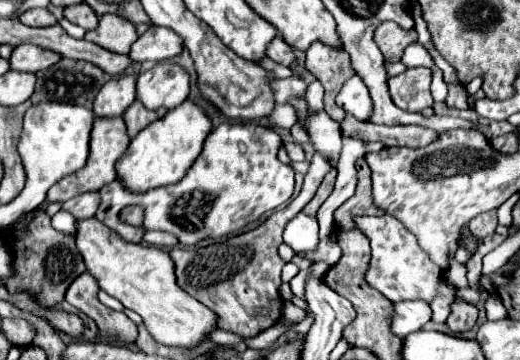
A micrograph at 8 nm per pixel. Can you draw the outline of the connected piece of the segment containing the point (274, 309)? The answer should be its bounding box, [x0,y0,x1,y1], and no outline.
[169,153,331,337]

